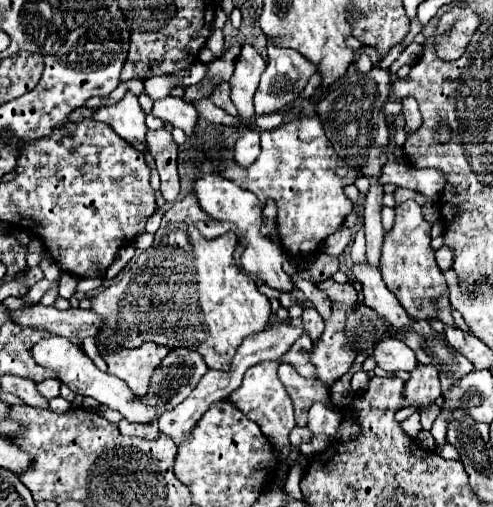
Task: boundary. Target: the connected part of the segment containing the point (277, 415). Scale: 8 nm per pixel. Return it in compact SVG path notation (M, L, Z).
M260 362L256 366L250 366L244 374L242 386L234 390L228 400L250 420L254 420L262 434L270 438L272 444L288 444L288 434L294 428L294 410L292 410L292 400L288 392L284 390L284 384L278 378L278 362Z

